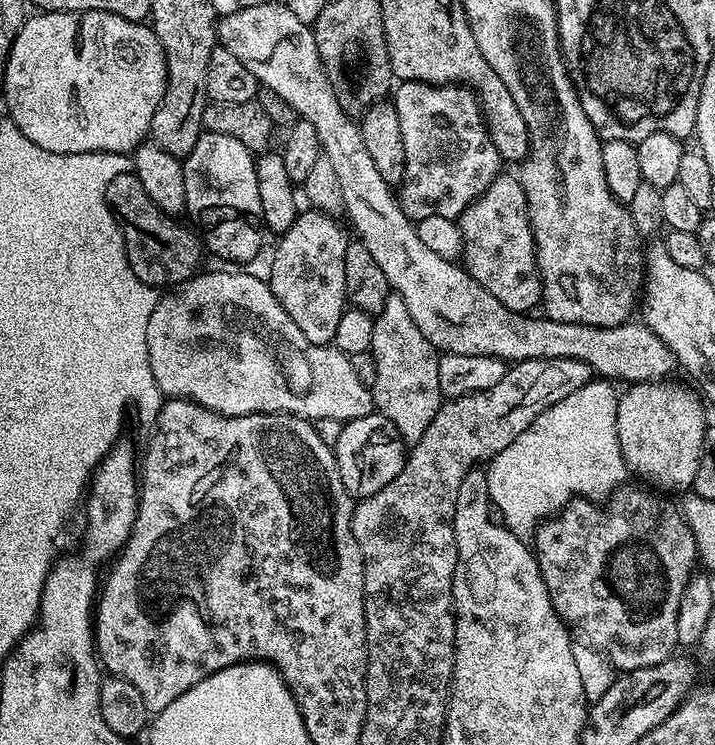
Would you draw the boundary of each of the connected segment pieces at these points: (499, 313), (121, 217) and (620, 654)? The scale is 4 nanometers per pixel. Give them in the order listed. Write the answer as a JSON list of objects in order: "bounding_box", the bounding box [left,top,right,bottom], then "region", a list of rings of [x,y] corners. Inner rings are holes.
[{"bounding_box":[216,2,678,385],"region":[[[266,2],[262,6],[250,6],[249,8],[239,7],[236,12],[230,13],[228,16],[219,17],[216,25],[216,35],[219,43],[230,54],[234,54],[234,58],[238,58],[238,62],[242,62],[242,66],[246,66],[246,70],[250,70],[250,74],[254,74],[257,85],[263,86],[267,91],[278,94],[278,98],[282,98],[293,110],[297,117],[301,120],[308,120],[320,139],[320,147],[322,149],[323,159],[327,160],[328,165],[334,170],[334,174],[338,174],[338,184],[342,186],[342,196],[344,198],[344,209],[346,217],[352,223],[351,231],[356,231],[355,239],[362,246],[366,246],[366,250],[370,250],[370,255],[374,258],[374,262],[378,262],[378,266],[382,266],[382,274],[386,274],[388,279],[388,287],[395,295],[402,298],[402,302],[406,302],[406,310],[410,310],[410,318],[414,318],[414,322],[418,326],[418,330],[422,330],[422,334],[432,344],[433,348],[441,353],[447,354],[470,354],[471,356],[496,356],[499,360],[505,362],[515,362],[518,360],[537,360],[538,358],[574,358],[586,362],[595,370],[603,379],[609,382],[617,382],[616,380],[628,380],[629,385],[642,384],[645,382],[664,382],[669,379],[668,376],[672,371],[677,371],[678,365],[676,355],[666,346],[666,342],[662,342],[662,338],[658,338],[658,334],[654,334],[648,329],[648,325],[643,322],[629,322],[619,324],[613,328],[599,328],[598,326],[586,326],[585,324],[571,324],[570,322],[558,322],[557,320],[549,320],[540,314],[525,314],[522,312],[512,312],[506,306],[502,306],[502,302],[498,302],[498,298],[494,298],[494,294],[490,294],[490,290],[483,288],[475,278],[468,273],[467,268],[461,266],[457,261],[444,260],[438,254],[434,254],[434,250],[428,249],[418,239],[416,233],[416,225],[409,220],[404,211],[400,209],[399,199],[394,195],[393,189],[382,178],[382,174],[378,174],[378,166],[374,166],[374,158],[370,158],[370,150],[366,150],[366,142],[362,142],[362,134],[360,133],[359,123],[347,112],[342,110],[342,106],[336,97],[336,91],[333,90],[332,84],[328,81],[328,75],[324,72],[324,63],[320,61],[318,54],[318,46],[316,45],[316,33],[309,25],[298,20],[297,15],[287,8],[282,2]]]},{"bounding_box":[106,171,201,290],"region":[[[135,171],[119,172],[117,176],[110,178],[106,186],[106,202],[120,224],[129,260],[136,262],[152,256],[150,283],[153,288],[168,290],[177,284],[185,284],[190,277],[197,275],[201,267],[201,237],[191,227],[188,229],[186,225],[180,224],[184,222],[177,217],[164,213],[150,198],[150,194],[142,190],[142,182],[138,182]]]},{"bounding_box":[534,487,698,673],"region":[[[621,487],[607,497],[600,506],[604,508],[597,507],[593,501],[583,498],[571,500],[565,508],[560,509],[557,515],[543,521],[534,533],[534,541],[536,540],[534,555],[537,562],[540,563],[540,573],[544,579],[548,597],[552,600],[552,605],[556,607],[560,619],[577,637],[580,635],[584,639],[583,643],[587,647],[603,654],[613,669],[619,670],[621,673],[633,672],[639,668],[660,664],[677,651],[679,606],[682,602],[684,588],[694,575],[692,567],[698,564],[696,540],[688,528],[688,521],[682,515],[681,509],[677,505],[676,509],[668,500],[659,500],[656,497],[659,495],[655,491],[645,490],[643,487],[640,487],[641,489],[628,487]]]}]

